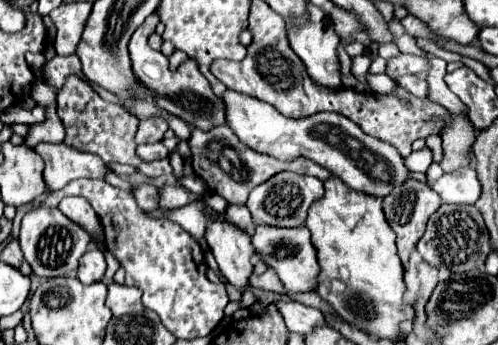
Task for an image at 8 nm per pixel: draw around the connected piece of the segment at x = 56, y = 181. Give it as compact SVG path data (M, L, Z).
M38 143L34 151L44 159L44 181L46 185L56 191L68 185L72 179L88 177L88 179L104 179L108 173L106 163L90 153L80 153L78 149L72 149L64 143L52 145L52 143Z

